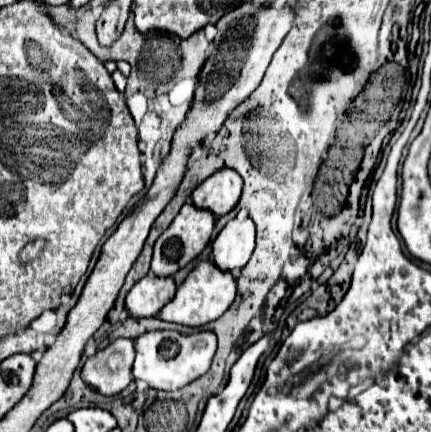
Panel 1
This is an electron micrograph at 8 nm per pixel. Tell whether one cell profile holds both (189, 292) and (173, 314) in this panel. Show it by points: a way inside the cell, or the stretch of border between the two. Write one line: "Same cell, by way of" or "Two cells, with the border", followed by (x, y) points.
Same cell, by way of (177, 305)

